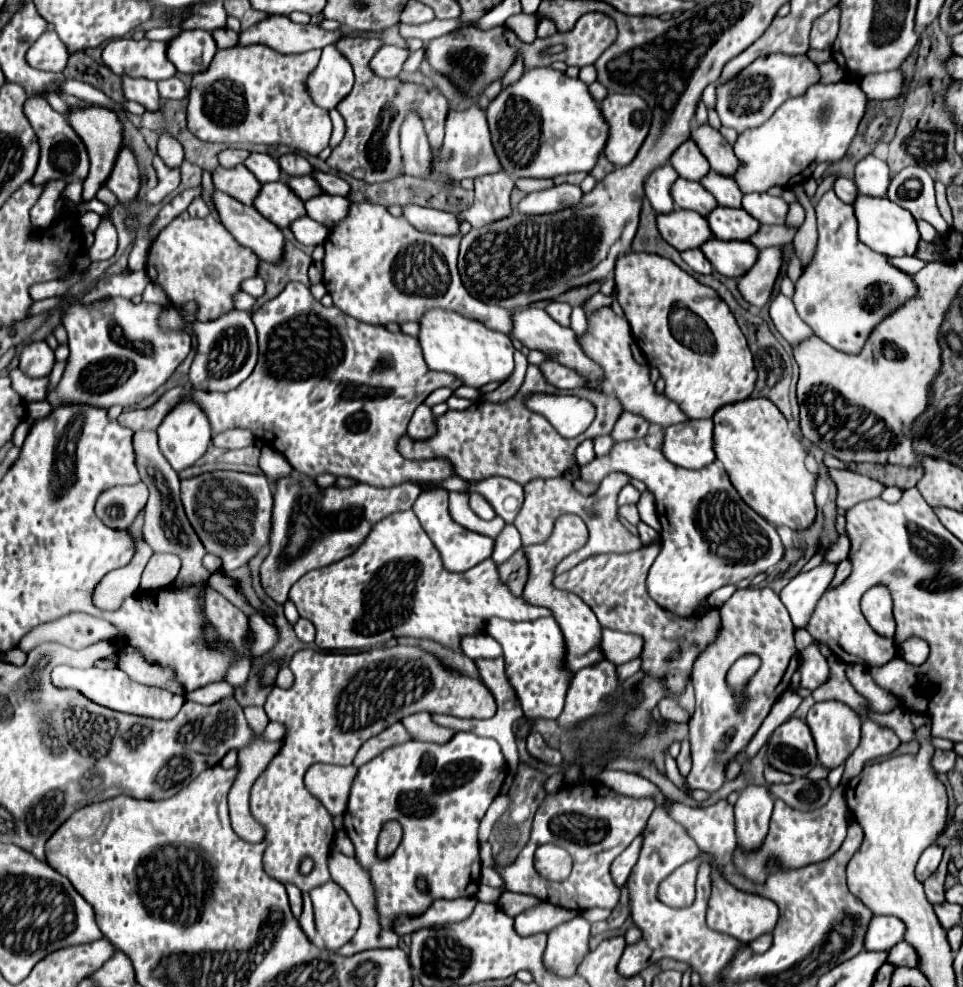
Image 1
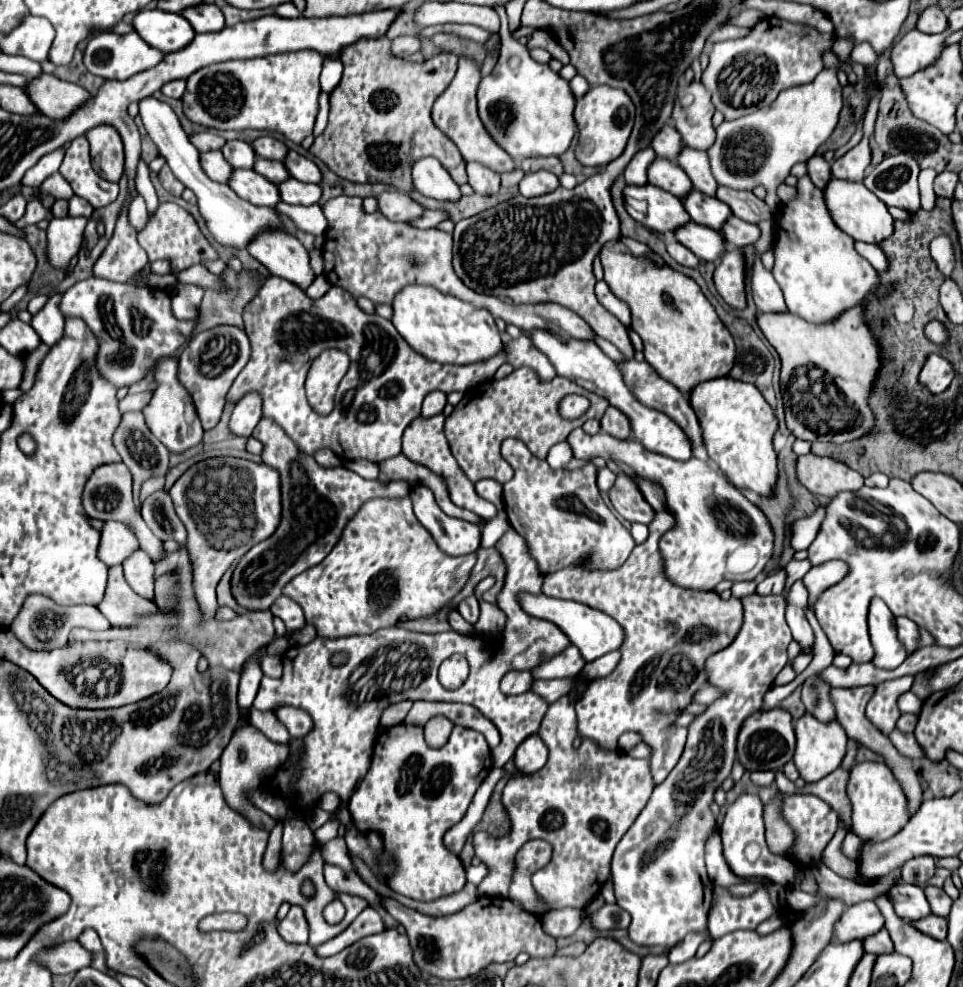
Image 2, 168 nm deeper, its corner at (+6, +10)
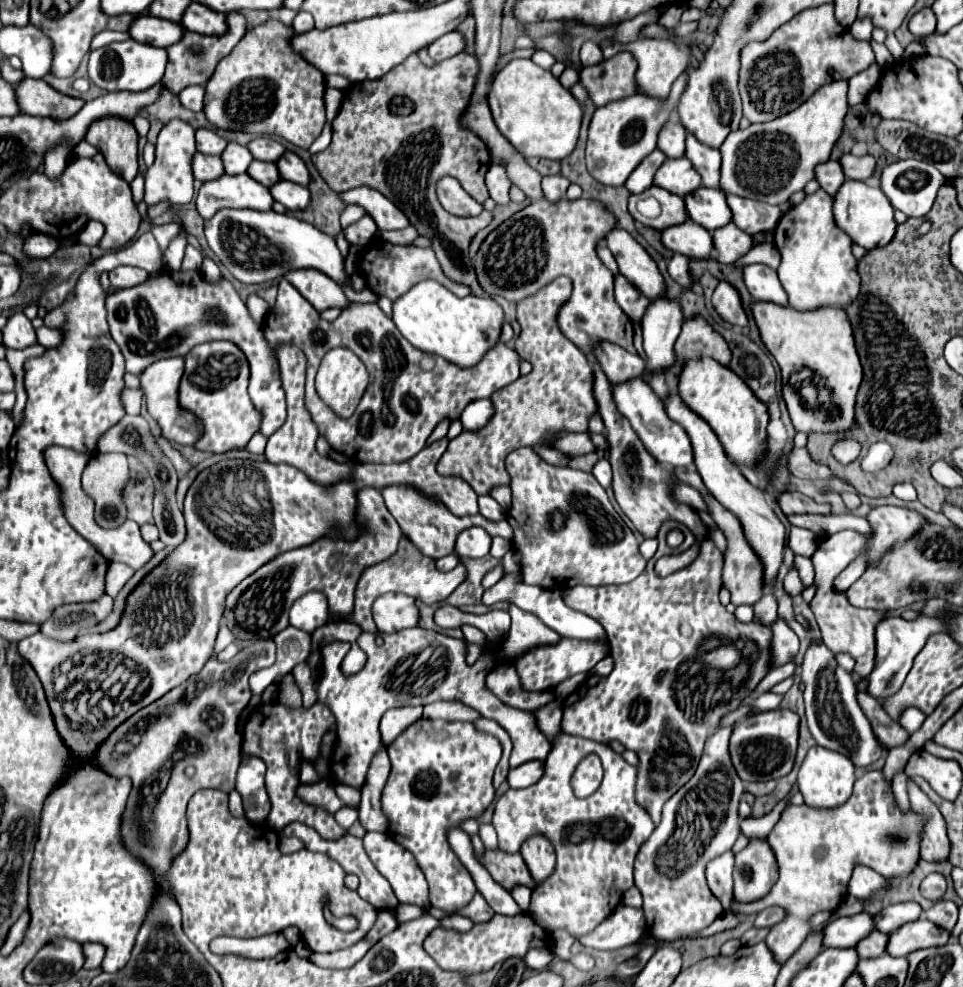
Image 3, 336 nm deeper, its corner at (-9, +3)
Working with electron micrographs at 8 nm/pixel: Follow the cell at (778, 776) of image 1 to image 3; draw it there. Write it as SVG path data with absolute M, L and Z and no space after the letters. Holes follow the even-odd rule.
M866 771L862 777L856 779L854 783L854 793L852 797L834 809L814 809L808 805L788 805L782 811L780 821L774 825L774 829L768 835L768 845L774 851L774 857L778 861L780 869L780 879L776 885L770 889L770 893L754 903L748 905L734 905L732 901L732 913L760 913L766 907L782 907L786 911L786 917L770 929L766 937L766 947L772 949L772 955L780 965L800 949L800 945L806 941L810 929L810 917L818 911L832 911L836 909L848 889L848 881L852 877L852 869L856 865L866 865L880 873L886 879L900 879L904 875L910 875L920 861L920 815L916 815L912 809L902 811L894 799L890 783L884 779L882 771Z

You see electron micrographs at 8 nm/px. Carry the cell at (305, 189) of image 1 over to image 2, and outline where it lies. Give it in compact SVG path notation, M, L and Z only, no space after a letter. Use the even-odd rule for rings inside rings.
M257 158L253 170L259 172L261 176L265 176L267 180L271 180L273 184L281 184L281 182L289 180L289 176L291 176L289 170L285 170L285 164L283 164L283 162L277 162L277 160Z

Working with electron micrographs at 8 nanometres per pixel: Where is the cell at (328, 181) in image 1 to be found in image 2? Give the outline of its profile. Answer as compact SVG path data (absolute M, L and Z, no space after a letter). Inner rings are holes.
M291 150L291 152L287 154L285 166L287 166L289 174L291 174L295 180L299 180L299 182L315 182L315 184L321 182L321 170L319 170L319 166L317 166L313 160L301 156L301 154L295 152L295 150Z

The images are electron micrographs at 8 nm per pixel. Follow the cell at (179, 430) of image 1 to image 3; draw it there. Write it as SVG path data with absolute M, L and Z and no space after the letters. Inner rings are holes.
M168 357L152 363L144 373L140 373L140 389L146 397L146 409L156 419L162 429L162 437L178 443L178 445L194 445L202 433L200 421L192 413L186 413L178 407L178 383L184 373L184 357Z

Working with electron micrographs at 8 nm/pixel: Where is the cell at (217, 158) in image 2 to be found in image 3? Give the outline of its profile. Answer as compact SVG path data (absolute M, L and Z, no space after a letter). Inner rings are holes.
M196 153L196 157L192 157L192 175L198 181L214 181L224 173L222 167L222 159L216 155L204 155L204 153Z

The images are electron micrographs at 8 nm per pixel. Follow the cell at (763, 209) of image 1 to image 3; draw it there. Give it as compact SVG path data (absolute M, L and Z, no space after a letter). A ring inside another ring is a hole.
M728 195L728 207L732 209L732 223L738 229L744 229L748 235L772 231L782 217L780 207L754 199L744 199L738 195Z

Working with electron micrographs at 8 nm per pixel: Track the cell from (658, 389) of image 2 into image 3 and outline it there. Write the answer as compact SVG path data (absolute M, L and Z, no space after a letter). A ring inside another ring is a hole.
M672 395L668 405L666 405L666 413L672 421L676 421L678 425L684 427L684 431L688 433L692 447L694 447L694 465L708 489L708 493L720 501L724 505L724 509L732 511L732 515L740 521L740 525L744 525L744 537L748 537L748 545L752 545L752 549L756 549L756 555L760 557L760 563L764 565L764 587L768 587L780 571L782 565L782 549L784 549L784 541L786 541L786 531L782 527L782 523L778 521L778 517L774 515L774 511L770 509L770 505L766 503L762 491L758 487L754 487L738 469L736 463L732 463L728 459L728 455L724 453L718 437L714 435L714 431L710 429L710 425L704 425L704 419L700 419L694 411L690 411L682 399L678 395Z

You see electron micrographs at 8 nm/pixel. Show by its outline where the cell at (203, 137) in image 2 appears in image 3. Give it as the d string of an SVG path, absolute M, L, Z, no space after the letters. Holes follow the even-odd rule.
M196 129L196 149L208 155L220 155L226 147L226 139L216 135L212 129Z

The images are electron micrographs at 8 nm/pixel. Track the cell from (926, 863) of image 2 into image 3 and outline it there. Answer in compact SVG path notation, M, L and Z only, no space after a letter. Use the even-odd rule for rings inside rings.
M932 873L928 875L922 885L920 885L920 893L924 899L930 899L930 901L940 901L946 893L946 879L940 875L940 873Z

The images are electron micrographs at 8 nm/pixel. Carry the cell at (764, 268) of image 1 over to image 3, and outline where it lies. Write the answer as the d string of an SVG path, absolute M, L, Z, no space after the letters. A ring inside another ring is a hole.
M722 281L718 283L718 287L714 289L714 295L712 295L712 305L714 305L714 311L730 325L738 325L738 327L746 327L748 325L748 319L746 319L746 313L742 309L742 303L740 303L740 297L736 293L736 289Z

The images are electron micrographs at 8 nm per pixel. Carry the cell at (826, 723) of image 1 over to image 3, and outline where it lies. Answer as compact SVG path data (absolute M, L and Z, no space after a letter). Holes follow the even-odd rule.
M820 745L812 747L798 771L798 791L804 797L804 803L810 807L836 807L836 805L844 805L844 801L848 801L848 797L852 795L852 785L856 781L854 775L854 765L848 757L836 753L836 751L828 751L822 749Z

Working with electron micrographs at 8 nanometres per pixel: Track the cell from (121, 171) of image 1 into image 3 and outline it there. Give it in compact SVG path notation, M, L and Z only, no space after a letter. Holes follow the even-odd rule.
M100 117L88 127L84 141L104 155L112 171L132 183L138 173L138 133L132 121L124 121L122 117Z

